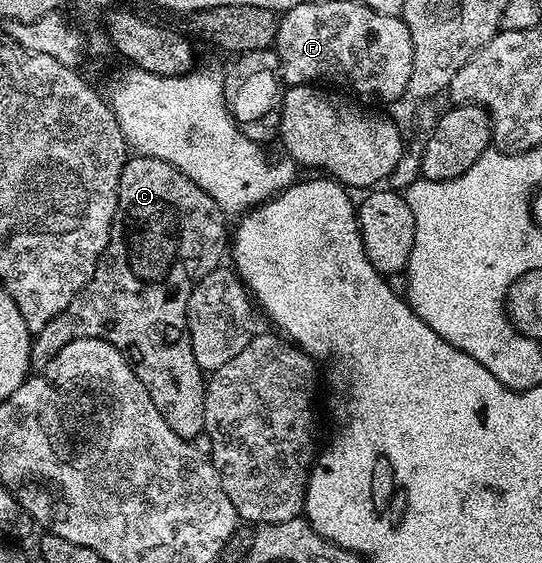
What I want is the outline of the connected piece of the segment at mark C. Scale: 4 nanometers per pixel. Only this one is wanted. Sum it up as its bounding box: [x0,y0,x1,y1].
[31,157,229,440]

